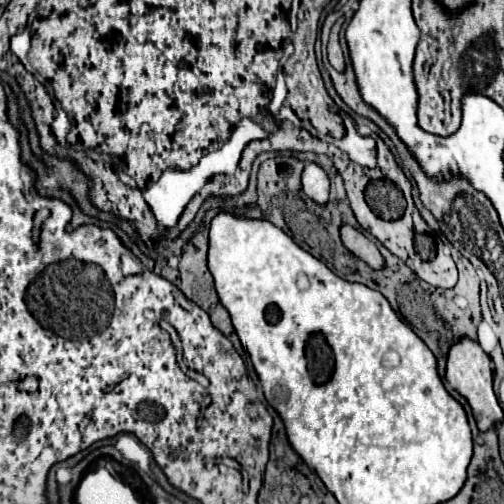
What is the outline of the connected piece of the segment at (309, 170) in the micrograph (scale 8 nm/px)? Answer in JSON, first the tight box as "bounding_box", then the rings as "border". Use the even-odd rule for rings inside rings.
{"bounding_box":[301,163,329,203],"border":[[[307,163],[301,175],[303,191],[309,195],[315,203],[327,203],[329,199],[329,177],[317,163]]]}

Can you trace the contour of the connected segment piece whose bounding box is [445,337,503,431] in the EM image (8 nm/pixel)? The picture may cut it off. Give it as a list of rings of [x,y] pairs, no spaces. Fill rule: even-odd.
[[[461,337],[457,345],[451,345],[449,357],[447,357],[447,367],[445,367],[445,379],[449,385],[467,399],[467,403],[473,409],[473,417],[477,421],[479,431],[491,429],[495,423],[503,419],[501,405],[493,393],[493,369],[491,369],[491,359],[489,355],[469,337]]]

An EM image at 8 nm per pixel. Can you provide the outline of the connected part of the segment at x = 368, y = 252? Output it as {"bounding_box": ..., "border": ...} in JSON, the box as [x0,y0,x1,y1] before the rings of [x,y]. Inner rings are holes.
{"bounding_box":[339,225,383,269],"border":[[[341,225],[339,229],[339,235],[341,235],[341,241],[343,245],[359,259],[363,259],[369,267],[373,269],[381,269],[383,267],[383,257],[379,253],[379,249],[363,235],[359,233],[357,229],[353,229],[351,225]]]}

